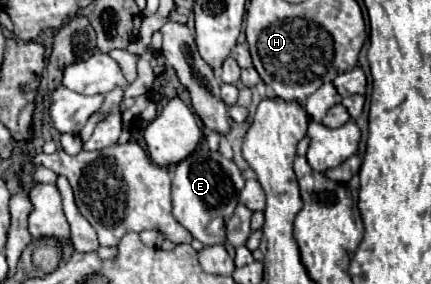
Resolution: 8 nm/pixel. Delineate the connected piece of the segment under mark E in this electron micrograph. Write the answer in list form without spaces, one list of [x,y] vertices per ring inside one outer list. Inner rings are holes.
[[[198,146],[186,160],[176,164],[172,180],[172,214],[192,238],[200,240],[204,246],[224,244],[226,222],[238,204],[242,188],[244,178],[232,160],[226,160],[220,152],[210,152],[206,146]]]

